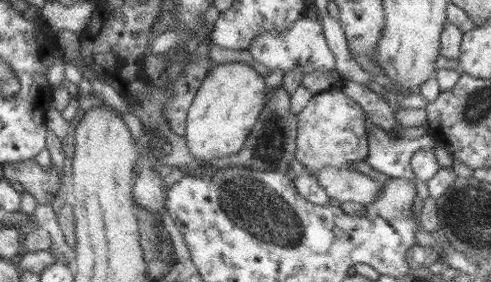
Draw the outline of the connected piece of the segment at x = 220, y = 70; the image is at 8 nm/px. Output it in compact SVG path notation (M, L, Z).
M243 62L217 64L204 77L187 113L185 143L188 152L200 161L238 154L250 135L264 103L267 85L253 67Z

